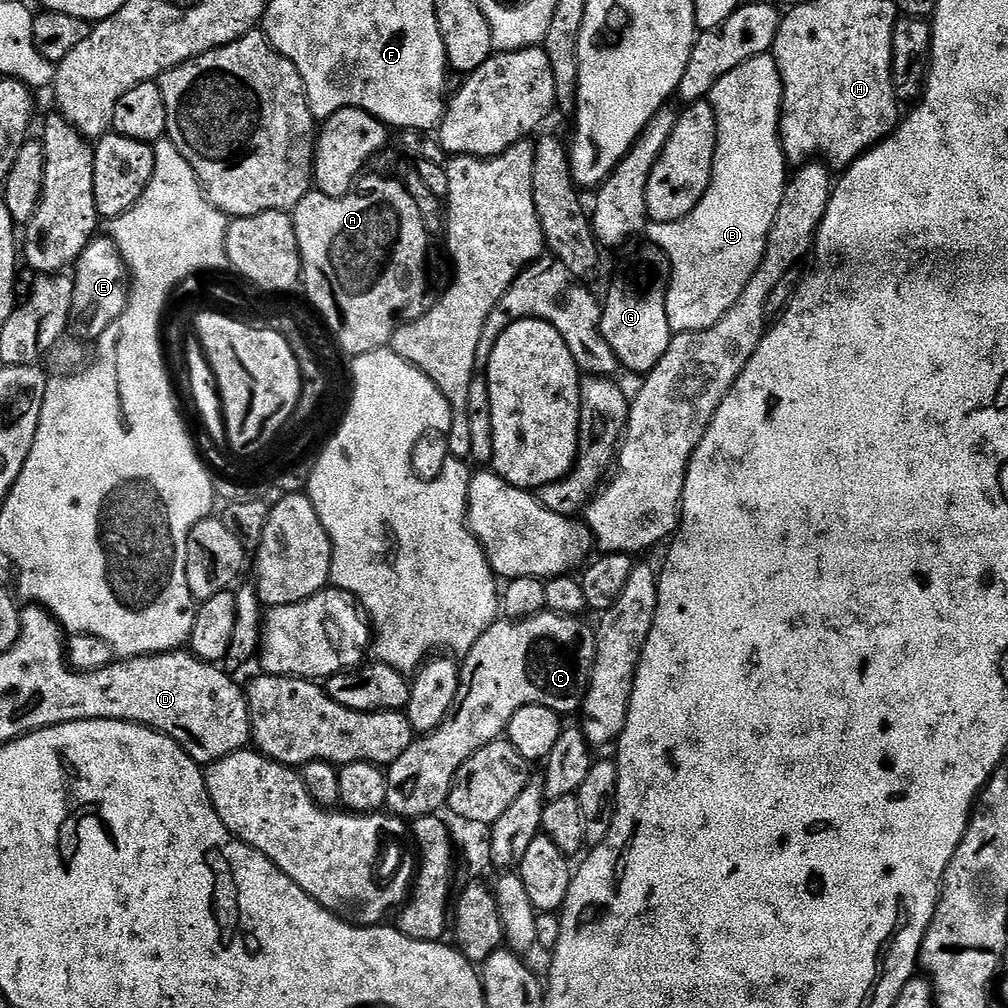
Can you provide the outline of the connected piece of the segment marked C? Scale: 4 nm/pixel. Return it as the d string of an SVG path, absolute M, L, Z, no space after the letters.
M547 610L525 620L497 619L474 642L460 664L460 681L454 706L446 714L442 726L433 732L413 739L412 744L394 763L387 765L386 808L393 817L405 816L408 822L419 816L435 816L447 805L450 790L458 770L482 746L501 739L508 731L510 718L522 710L522 706L546 706L561 714L579 713L586 698L596 657L596 633L593 625L583 624L583 619L574 616L559 616Z

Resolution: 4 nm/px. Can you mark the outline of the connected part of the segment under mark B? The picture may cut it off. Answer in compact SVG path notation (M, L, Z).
M771 54L750 58L750 62L742 62L742 66L730 70L730 74L722 74L710 97L718 126L710 186L706 194L702 194L698 206L694 206L686 218L665 224L652 222L646 229L647 243L657 244L668 259L670 275L666 318L670 318L673 333L697 332L715 326L722 314L738 303L738 294L746 290L746 282L754 278L762 262L768 235L774 226L778 206L782 206L782 194L790 179L790 165L784 159L780 145L783 97L782 78L778 74L776 59Z

